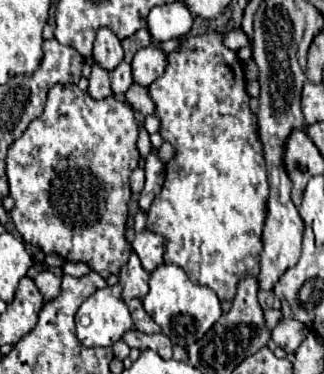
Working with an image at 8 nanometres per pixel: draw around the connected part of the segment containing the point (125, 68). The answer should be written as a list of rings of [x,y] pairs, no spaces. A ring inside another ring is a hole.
[[[120,63],[114,71],[110,71],[110,83],[112,83],[112,93],[114,95],[124,95],[128,87],[132,85],[132,73],[128,63]]]

